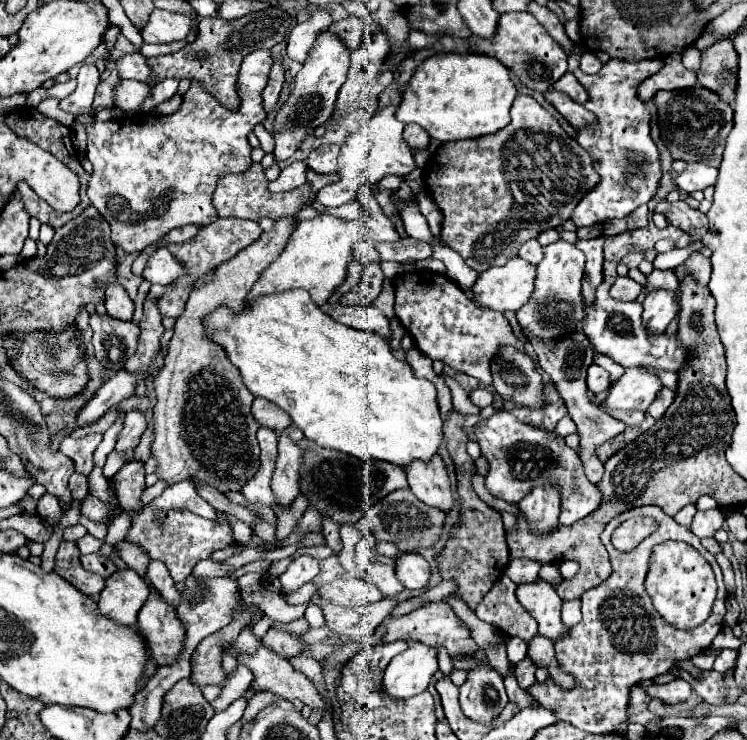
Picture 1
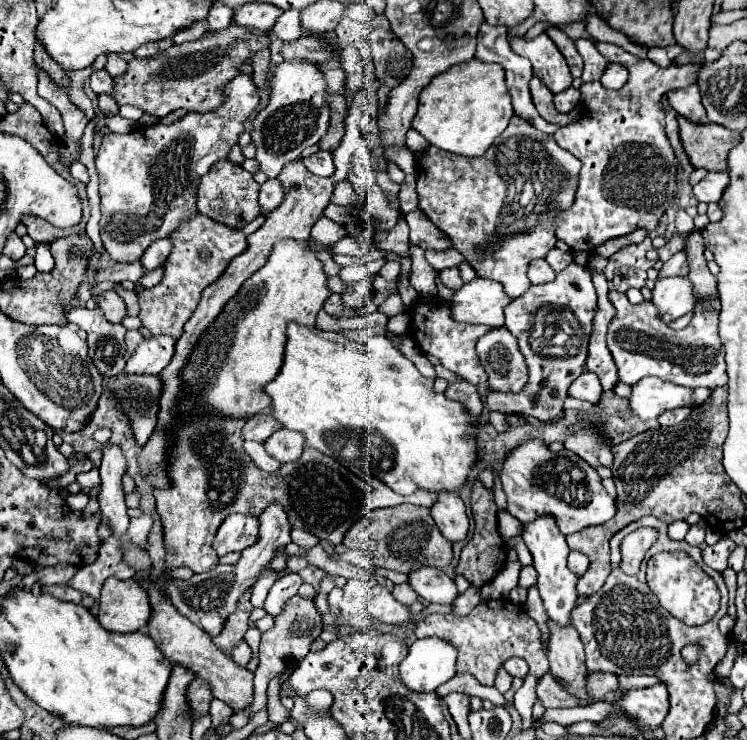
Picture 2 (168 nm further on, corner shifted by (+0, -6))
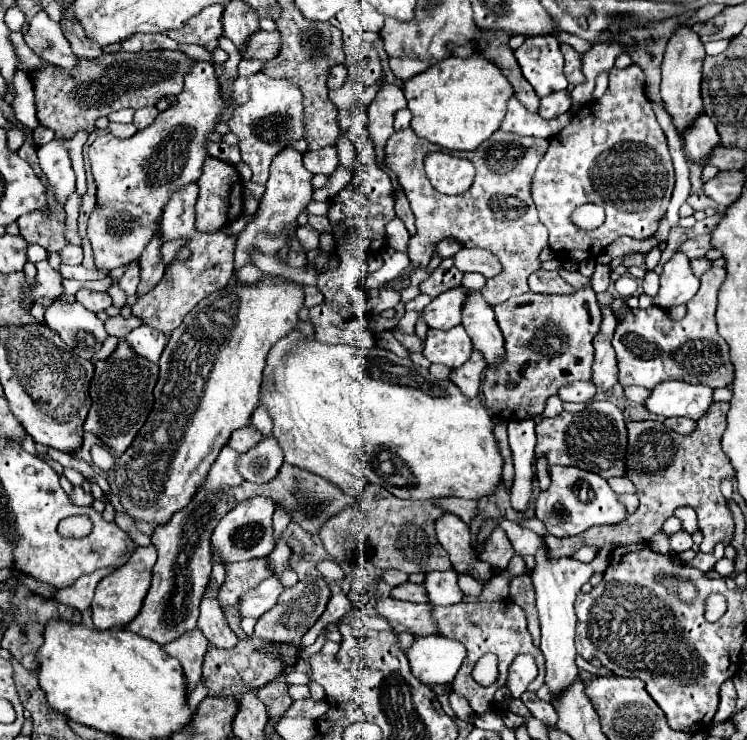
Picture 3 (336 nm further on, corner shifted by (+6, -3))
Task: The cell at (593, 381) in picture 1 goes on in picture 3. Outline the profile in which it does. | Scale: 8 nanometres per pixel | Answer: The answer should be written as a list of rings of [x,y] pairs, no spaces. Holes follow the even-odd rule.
[[[568,383],[564,387],[560,387],[558,397],[562,401],[572,401],[572,403],[590,403],[592,397],[596,393],[596,385],[594,383]]]

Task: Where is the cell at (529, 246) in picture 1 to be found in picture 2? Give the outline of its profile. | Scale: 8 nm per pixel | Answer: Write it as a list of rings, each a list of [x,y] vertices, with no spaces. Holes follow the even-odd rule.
[[[536,258],[528,264],[528,278],[532,284],[540,284],[540,282],[550,282],[554,278],[554,270],[552,266],[544,260],[544,258]]]

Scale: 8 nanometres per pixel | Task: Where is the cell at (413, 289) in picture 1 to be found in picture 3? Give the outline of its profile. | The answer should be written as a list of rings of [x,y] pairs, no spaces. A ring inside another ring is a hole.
[[[458,325],[450,331],[428,331],[422,353],[430,363],[442,363],[450,369],[456,369],[470,359],[472,343],[464,327]]]

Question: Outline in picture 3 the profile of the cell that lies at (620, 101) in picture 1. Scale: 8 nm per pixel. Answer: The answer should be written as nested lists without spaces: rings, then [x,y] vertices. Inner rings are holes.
[[[638,65],[610,71],[610,85],[600,101],[580,107],[572,123],[566,125],[554,139],[540,161],[532,179],[532,199],[540,213],[540,221],[550,231],[548,245],[564,261],[584,261],[600,255],[620,235],[632,239],[648,239],[656,233],[660,219],[666,215],[674,189],[674,167],[668,153],[666,137],[658,127],[652,105],[644,93],[644,73]],[[582,203],[598,203],[606,209],[606,223],[594,231],[578,231],[570,227],[570,211]]]

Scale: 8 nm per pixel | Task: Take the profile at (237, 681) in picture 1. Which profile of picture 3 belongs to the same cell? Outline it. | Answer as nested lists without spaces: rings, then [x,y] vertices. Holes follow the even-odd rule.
[[[214,563],[212,567],[212,579],[210,579],[210,587],[206,587],[206,593],[202,597],[202,605],[200,605],[200,619],[198,619],[198,627],[202,629],[202,633],[206,635],[206,639],[222,649],[230,649],[238,643],[236,633],[228,627],[222,607],[218,605],[218,591],[220,585],[224,581],[226,569],[220,563]]]

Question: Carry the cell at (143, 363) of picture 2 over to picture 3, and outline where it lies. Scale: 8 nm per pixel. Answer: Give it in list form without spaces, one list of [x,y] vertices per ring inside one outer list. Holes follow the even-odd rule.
[[[142,325],[142,327],[134,329],[126,339],[138,355],[158,363],[158,355],[162,353],[162,347],[166,345],[168,337],[150,325]]]

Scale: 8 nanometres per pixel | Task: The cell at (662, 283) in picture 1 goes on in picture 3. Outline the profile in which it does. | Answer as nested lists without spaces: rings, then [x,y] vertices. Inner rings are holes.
[[[708,233],[708,235],[700,235],[700,237],[692,237],[692,239],[688,239],[686,243],[682,243],[680,251],[686,251],[686,255],[688,255],[690,259],[704,257],[704,255],[712,249],[710,239],[712,239],[710,233]]]

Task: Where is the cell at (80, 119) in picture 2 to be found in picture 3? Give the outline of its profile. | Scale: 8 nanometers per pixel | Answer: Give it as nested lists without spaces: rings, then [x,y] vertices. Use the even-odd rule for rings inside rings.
[[[54,139],[38,149],[40,167],[42,167],[44,175],[48,177],[48,183],[60,205],[64,205],[68,201],[68,197],[74,193],[74,183],[76,183],[70,155],[62,145],[64,141],[66,139]]]

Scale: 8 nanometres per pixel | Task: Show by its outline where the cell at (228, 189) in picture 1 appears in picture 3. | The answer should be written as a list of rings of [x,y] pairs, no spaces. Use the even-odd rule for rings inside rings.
[[[208,157],[204,161],[204,169],[202,169],[202,177],[198,179],[198,185],[200,185],[200,195],[196,203],[196,225],[194,227],[200,233],[218,231],[242,215],[242,197],[244,197],[242,179],[234,165]]]

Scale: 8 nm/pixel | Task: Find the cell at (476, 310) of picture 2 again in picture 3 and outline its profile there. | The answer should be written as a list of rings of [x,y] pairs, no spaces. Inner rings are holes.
[[[456,287],[444,291],[442,295],[434,297],[420,317],[426,321],[430,329],[452,329],[462,321],[462,303],[466,301],[466,287]]]

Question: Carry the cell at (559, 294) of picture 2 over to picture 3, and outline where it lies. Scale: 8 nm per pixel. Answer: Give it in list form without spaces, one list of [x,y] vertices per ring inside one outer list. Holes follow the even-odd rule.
[[[576,289],[574,295],[522,295],[494,307],[496,323],[504,337],[504,363],[494,369],[486,369],[486,381],[482,385],[486,407],[504,421],[532,419],[544,411],[544,403],[550,395],[556,395],[564,383],[590,381],[594,361],[594,337],[602,323],[602,311],[596,303],[592,289]],[[540,329],[552,329],[562,341],[564,349],[550,357],[542,353],[542,347],[534,345],[534,335]]]

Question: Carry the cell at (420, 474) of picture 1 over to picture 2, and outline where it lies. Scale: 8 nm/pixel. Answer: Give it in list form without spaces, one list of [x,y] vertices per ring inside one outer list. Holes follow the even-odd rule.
[[[440,490],[436,504],[430,508],[430,514],[438,524],[440,532],[444,534],[444,538],[448,538],[450,542],[466,538],[470,524],[466,516],[466,506],[456,492]]]

